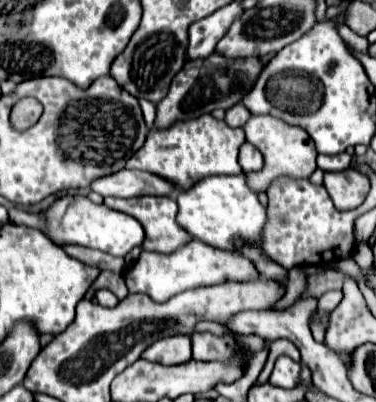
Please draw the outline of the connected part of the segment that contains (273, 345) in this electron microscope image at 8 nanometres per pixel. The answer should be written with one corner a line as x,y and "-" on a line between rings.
274,340
274,342
270,342
270,352
268,352
266,364
274,366
274,360
276,360
280,354
292,356
292,360
300,362
300,352
298,352
298,348
296,348
290,340

